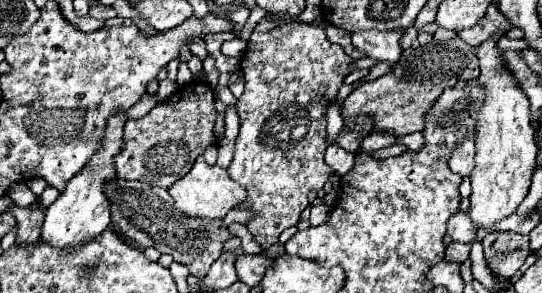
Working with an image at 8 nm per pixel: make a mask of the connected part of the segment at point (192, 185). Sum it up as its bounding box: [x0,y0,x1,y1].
[170,157,246,219]

